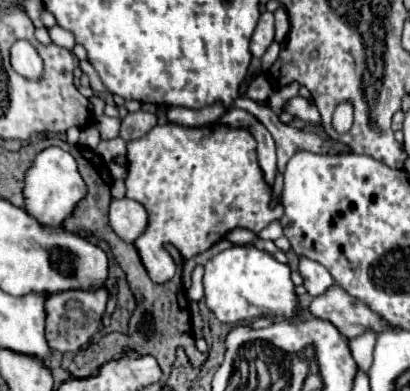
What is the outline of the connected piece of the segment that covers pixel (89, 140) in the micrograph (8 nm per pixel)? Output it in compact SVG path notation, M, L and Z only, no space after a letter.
M94 126L82 128L82 132L80 132L80 142L78 142L78 144L84 146L84 148L94 150L94 148L100 144L100 132L98 132Z

